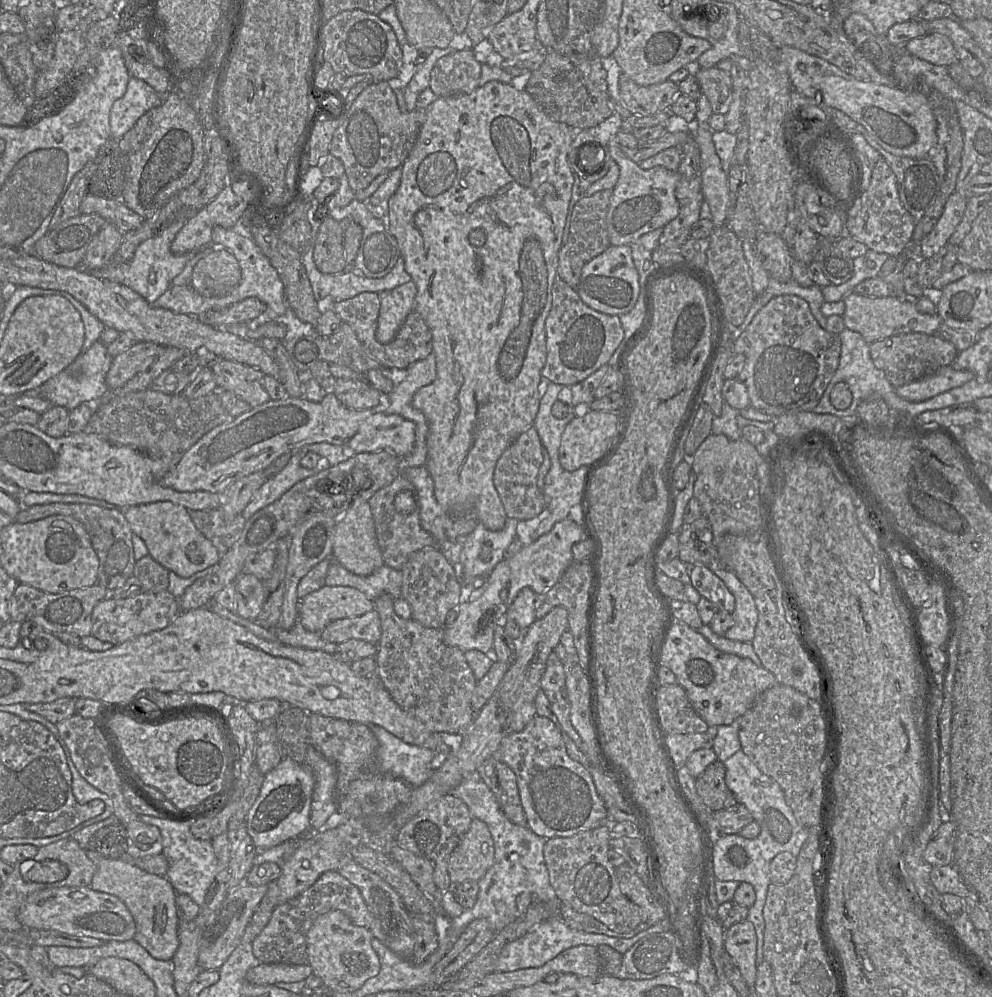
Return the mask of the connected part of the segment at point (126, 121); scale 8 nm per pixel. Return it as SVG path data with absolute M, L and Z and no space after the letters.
M130 77L124 95L117 99L110 111L110 132L113 140L119 140L127 133L148 110L159 106L164 96L159 96L155 90L141 79Z

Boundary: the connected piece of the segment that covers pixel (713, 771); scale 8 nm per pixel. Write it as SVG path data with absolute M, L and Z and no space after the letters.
M716 760L696 778L696 791L711 811L725 810L738 802L725 783L726 768Z

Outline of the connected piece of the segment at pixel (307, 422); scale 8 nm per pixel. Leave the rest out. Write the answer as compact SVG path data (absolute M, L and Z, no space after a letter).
M326 393L320 402L290 396L281 400L270 399L206 433L183 454L176 466L168 471L159 483L178 492L201 490L221 494L236 480L257 471L264 471L284 453L320 442L347 446L355 453L385 450L397 457L403 457L414 447L415 424L400 415L384 412L380 406L364 410L348 408L334 393Z

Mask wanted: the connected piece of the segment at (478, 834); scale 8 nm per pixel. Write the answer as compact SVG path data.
M473 818L469 829L448 859L452 884L479 879L494 862L494 842L485 822Z

